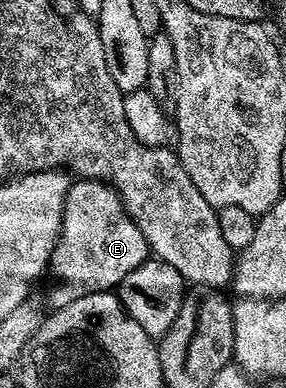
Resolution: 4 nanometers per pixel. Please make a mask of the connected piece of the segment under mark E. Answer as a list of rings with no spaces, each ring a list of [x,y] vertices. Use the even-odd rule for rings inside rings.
[[[73,180],[64,200],[60,237],[50,262],[51,276],[56,276],[60,285],[49,291],[47,300],[52,309],[61,309],[82,295],[115,290],[134,267],[149,257],[148,240],[115,188],[106,181]]]

